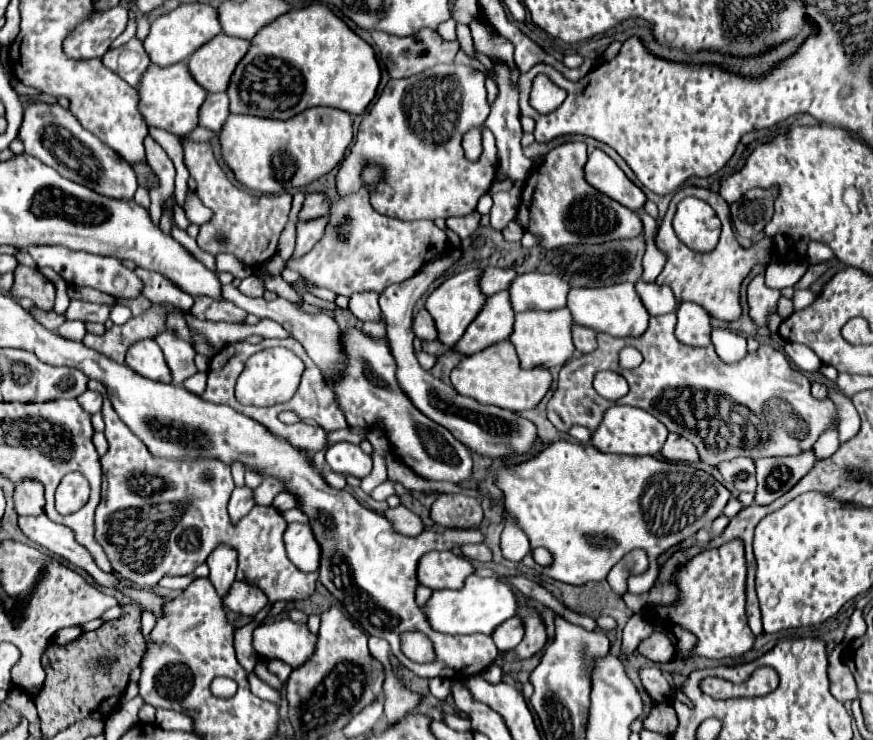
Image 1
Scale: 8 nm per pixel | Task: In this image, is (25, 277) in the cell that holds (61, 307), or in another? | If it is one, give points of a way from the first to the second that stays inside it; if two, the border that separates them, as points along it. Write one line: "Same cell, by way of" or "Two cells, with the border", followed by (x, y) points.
Two cells, with the border (38, 268), (41, 274), (43, 274), (43, 276), (47, 276), (46, 278), (48, 278), (48, 280), (50, 280), (56, 286), (56, 300), (54, 310)

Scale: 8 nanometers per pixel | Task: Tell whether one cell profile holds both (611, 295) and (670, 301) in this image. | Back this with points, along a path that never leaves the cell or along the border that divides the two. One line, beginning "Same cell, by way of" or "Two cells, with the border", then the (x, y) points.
Two cells, with the border (635, 283), (635, 291), (638, 293), (638, 296), (640, 297), (642, 304), (646, 307), (646, 310), (648, 311), (648, 314), (651, 317)

